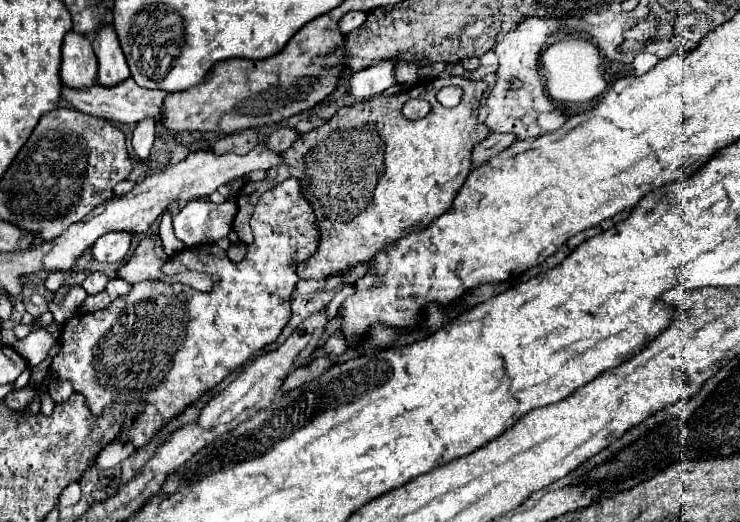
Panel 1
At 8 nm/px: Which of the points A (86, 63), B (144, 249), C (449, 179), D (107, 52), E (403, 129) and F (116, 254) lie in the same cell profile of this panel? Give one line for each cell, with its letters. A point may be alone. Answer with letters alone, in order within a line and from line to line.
A
B
C E
D
F

